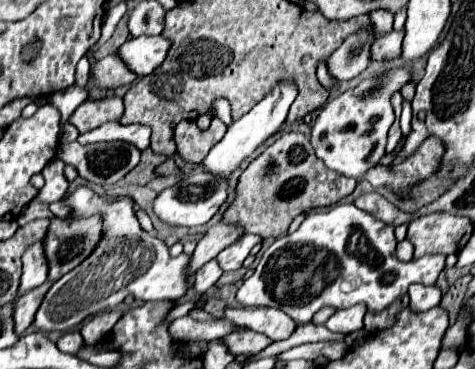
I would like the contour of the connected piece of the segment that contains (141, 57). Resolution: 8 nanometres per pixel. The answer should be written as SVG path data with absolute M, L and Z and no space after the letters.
M139 36L127 40L119 50L117 56L129 66L131 72L137 76L147 76L165 60L169 50L169 40L163 36Z

